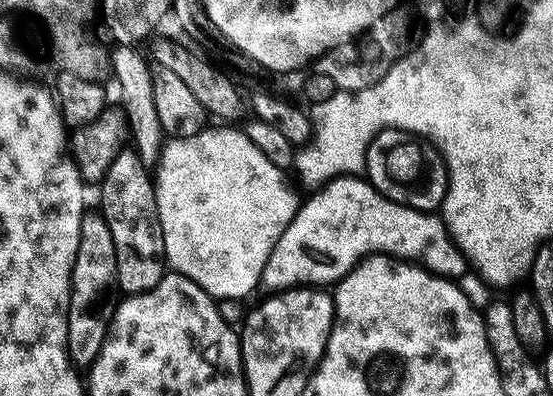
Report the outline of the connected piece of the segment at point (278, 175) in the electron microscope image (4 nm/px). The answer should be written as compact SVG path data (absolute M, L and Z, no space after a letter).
M206 126L201 132L190 138L171 138L165 143L164 148L160 151L160 161L154 166L156 219L162 230L162 242L164 243L162 255L171 271L180 272L186 278L190 278L217 301L222 299L243 301L244 296L250 295L255 288L261 287L260 279L262 278L262 270L266 266L266 258L270 258L270 250L274 250L274 242L278 242L278 238L282 238L282 230L286 230L286 226L290 226L302 200L301 197L296 197L295 190L288 185L288 180L284 177L287 176L285 169L274 166L274 162L270 162L270 158L266 158L266 154L262 154L262 150L258 150L258 146L254 146L254 142L250 142L250 138L243 130L239 127L236 128L236 126L220 127L224 128Z

